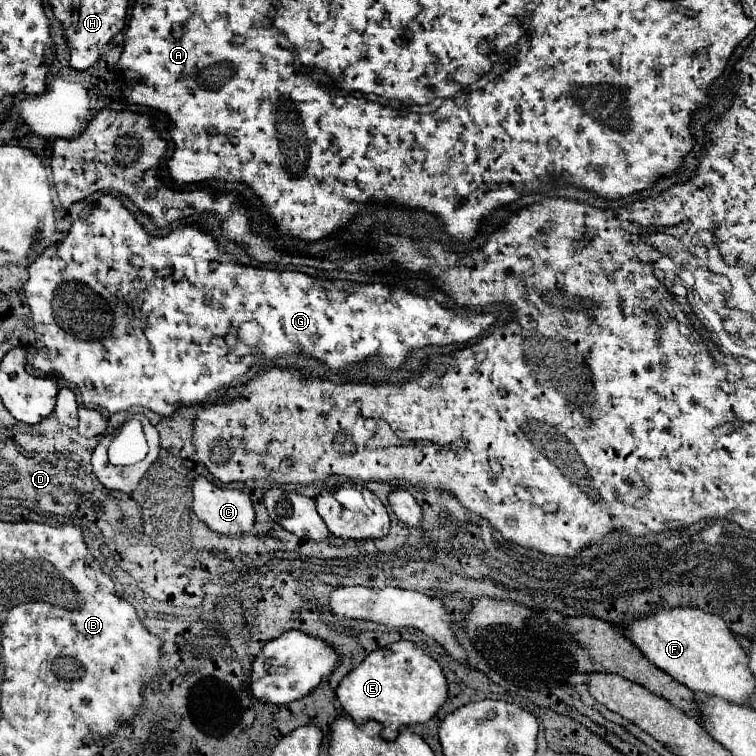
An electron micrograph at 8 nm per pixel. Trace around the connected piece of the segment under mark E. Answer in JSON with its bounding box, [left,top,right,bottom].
[336,641,448,741]

